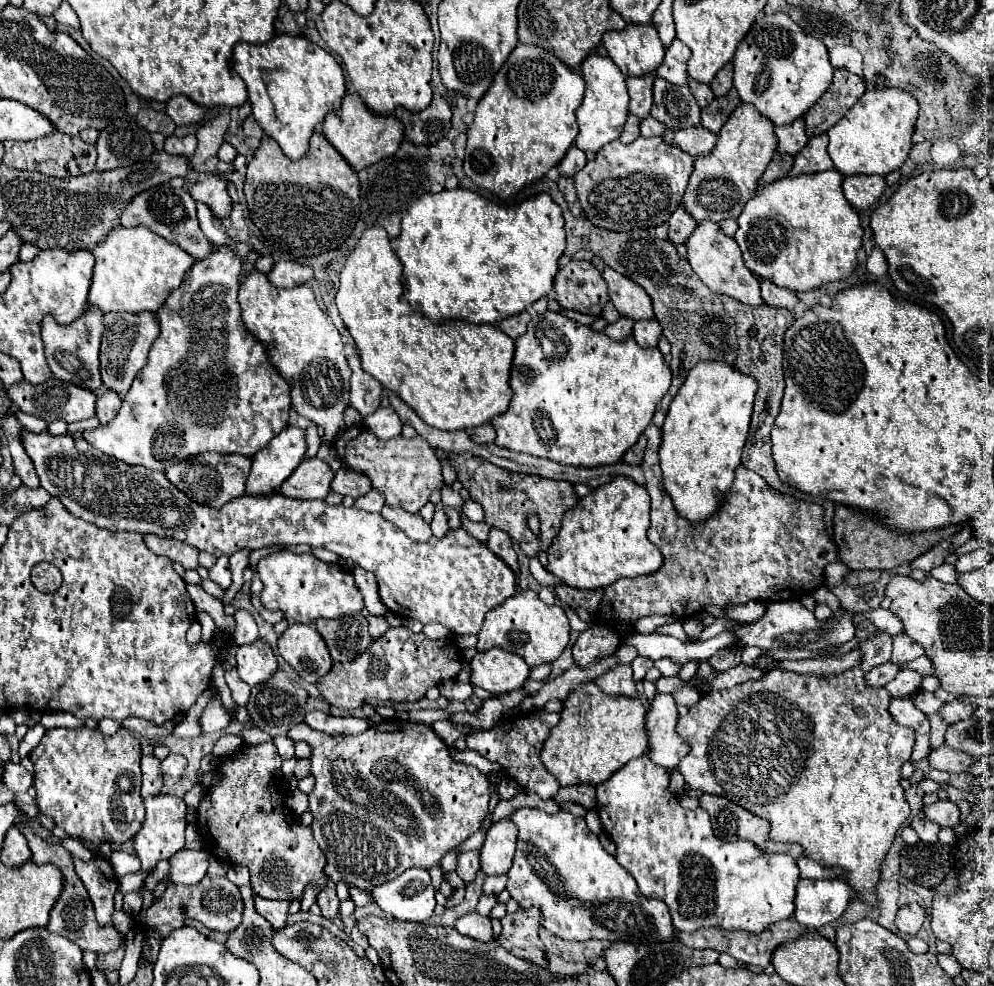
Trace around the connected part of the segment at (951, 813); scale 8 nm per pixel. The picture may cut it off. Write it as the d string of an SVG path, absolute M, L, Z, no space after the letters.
M939 800L923 806L923 814L941 828L955 828L959 824L959 808L951 800Z

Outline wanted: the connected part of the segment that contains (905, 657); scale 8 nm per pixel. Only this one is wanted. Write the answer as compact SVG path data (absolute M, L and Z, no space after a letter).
M907 634L893 636L893 654L891 654L893 664L911 662L919 656L923 656L923 648L915 640L911 640Z

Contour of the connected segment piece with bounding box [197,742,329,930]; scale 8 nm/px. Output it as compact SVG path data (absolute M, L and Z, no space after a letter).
M271 742L241 746L221 762L219 770L223 780L205 792L197 808L197 826L205 848L223 862L243 864L249 868L251 888L257 894L253 894L255 910L275 930L285 926L289 902L293 898L299 900L307 884L323 890L329 880L323 870L327 864L325 854L317 846L311 830L301 826L285 804L287 788L279 772L281 762L283 760Z

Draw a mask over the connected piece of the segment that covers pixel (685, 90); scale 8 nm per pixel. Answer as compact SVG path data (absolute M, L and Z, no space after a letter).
M655 76L653 78L653 98L655 98L655 104L651 108L651 116L657 118L659 122L663 122L669 130L683 130L683 128L699 126L701 108L697 106L693 94L689 92L689 86L675 86L675 84L669 84L669 82L661 80L659 76Z

